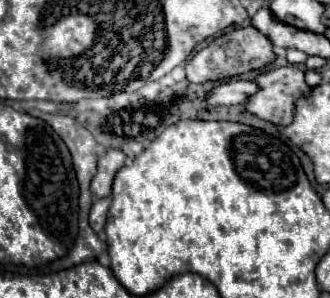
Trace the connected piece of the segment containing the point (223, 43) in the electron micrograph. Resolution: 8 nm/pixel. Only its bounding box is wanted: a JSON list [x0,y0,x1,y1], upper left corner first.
[185,27,275,83]

